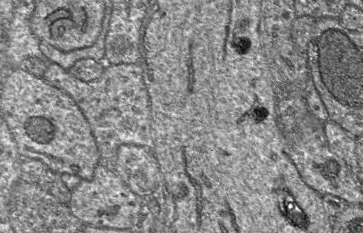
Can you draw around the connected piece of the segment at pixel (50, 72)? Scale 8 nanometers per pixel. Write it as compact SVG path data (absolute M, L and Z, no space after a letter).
M49 63L42 78L49 84L67 93L83 112L95 138L101 159L113 163L118 148L123 144L143 146L153 152L154 142L151 132L150 98L144 83L142 68L137 64L106 64L102 75L93 81L83 81L56 63Z

